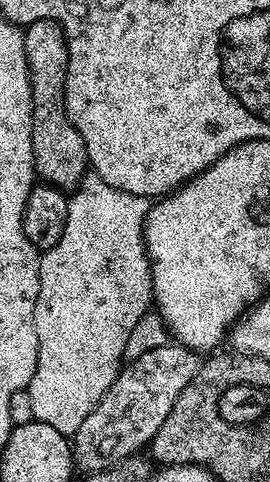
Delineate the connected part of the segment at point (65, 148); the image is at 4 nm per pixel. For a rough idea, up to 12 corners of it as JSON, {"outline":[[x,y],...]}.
{"outline":[[53,18],[23,30],[33,168],[72,192],[90,169],[65,111],[69,41]]}

